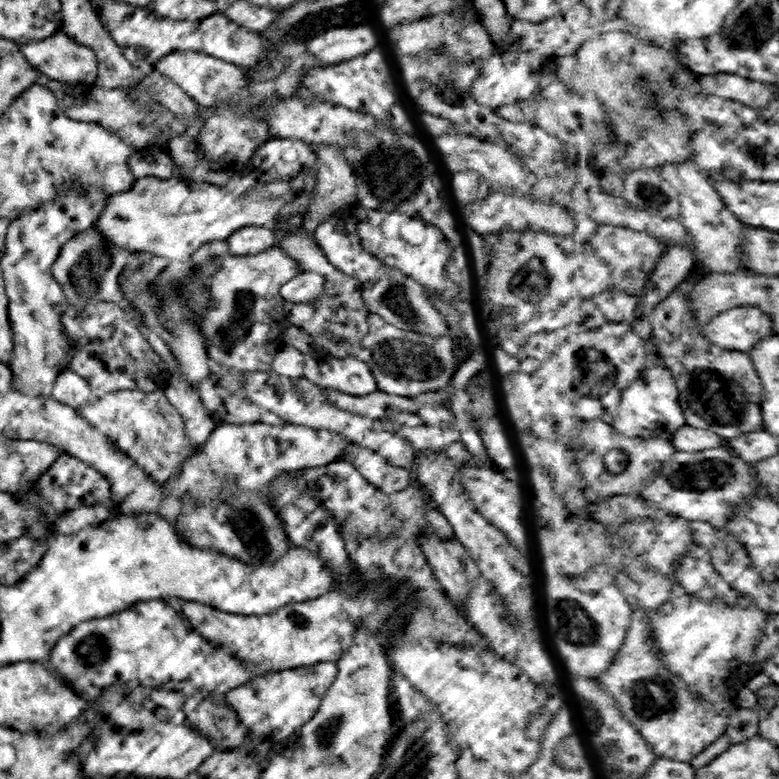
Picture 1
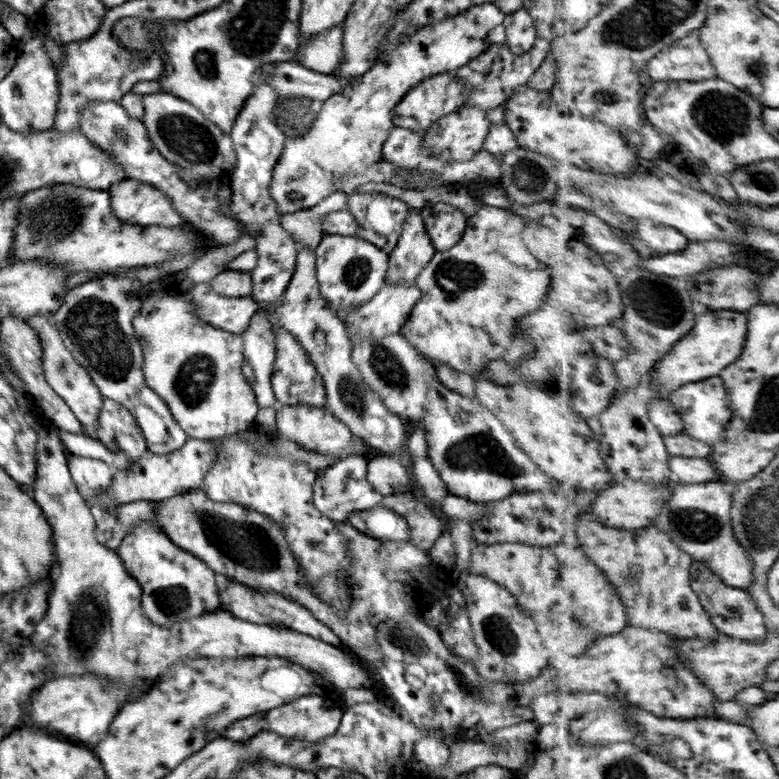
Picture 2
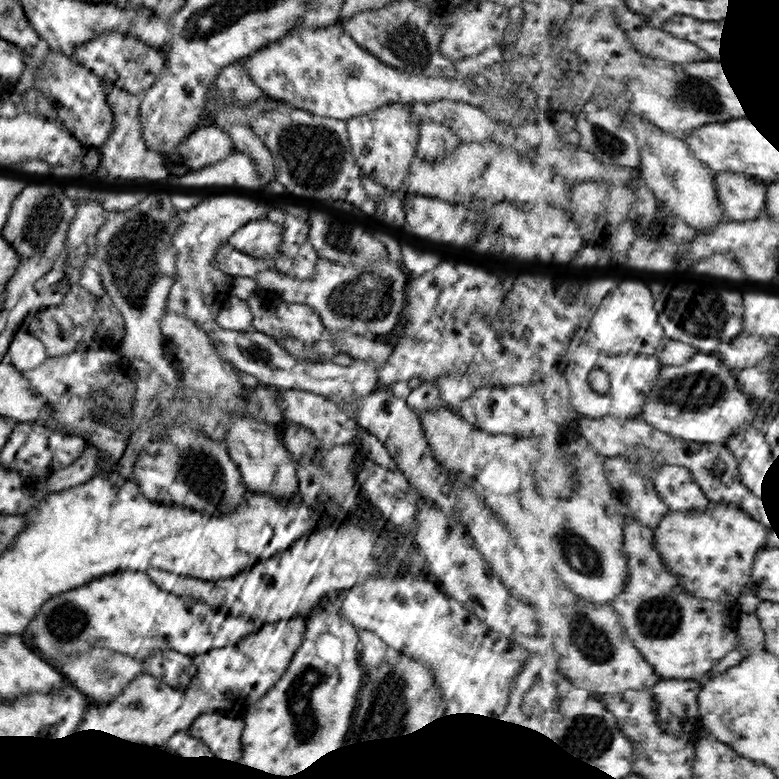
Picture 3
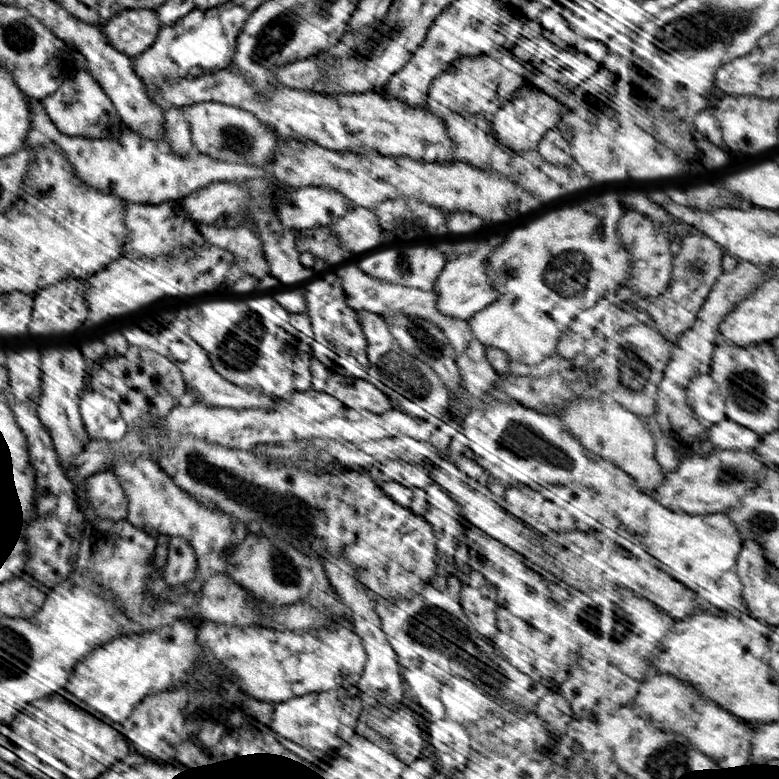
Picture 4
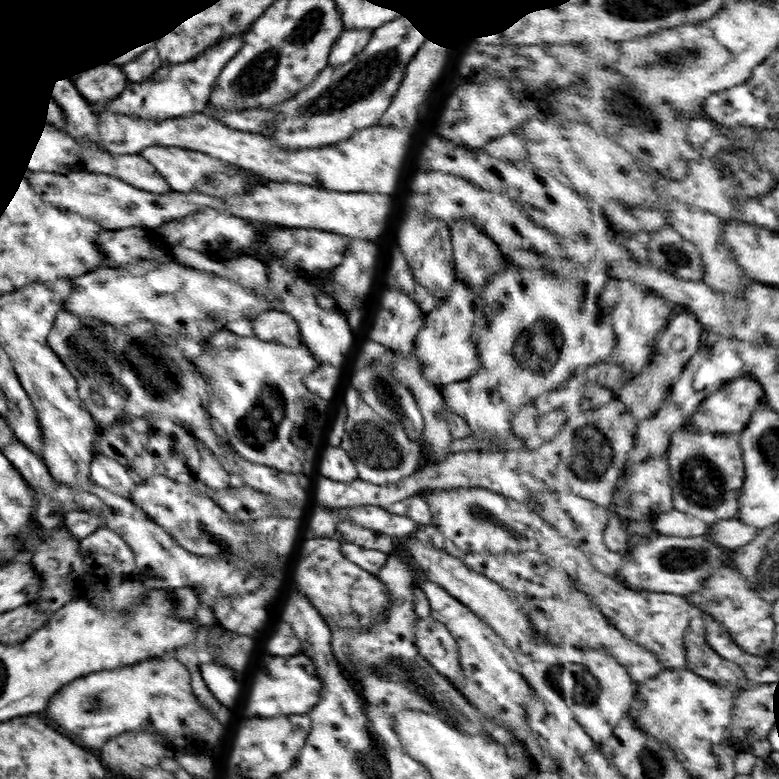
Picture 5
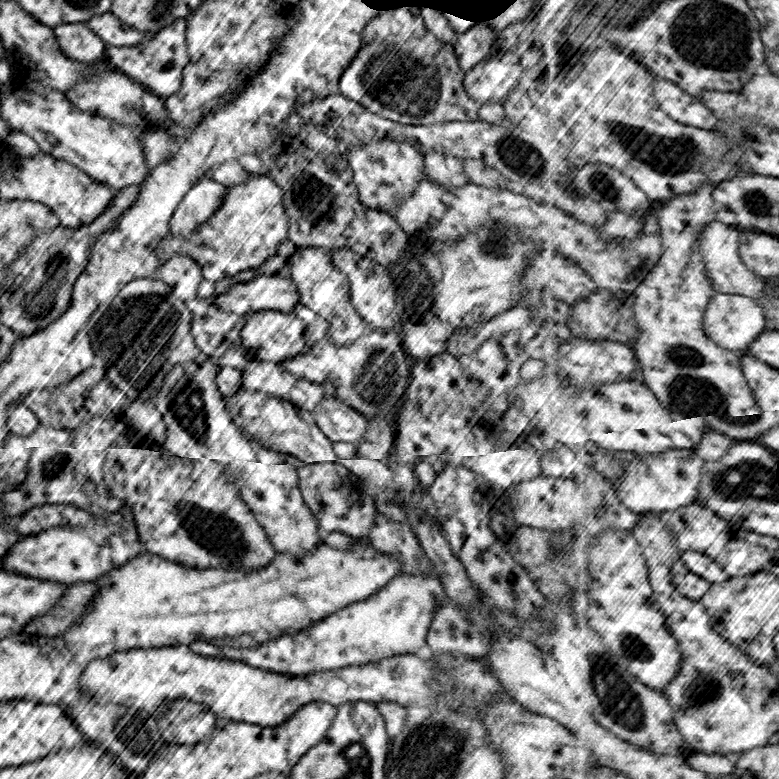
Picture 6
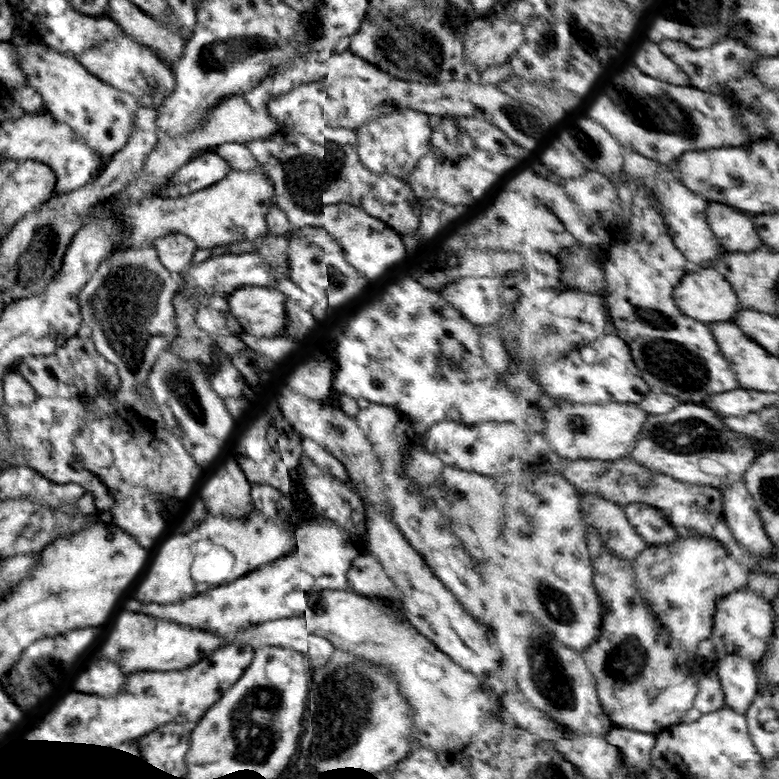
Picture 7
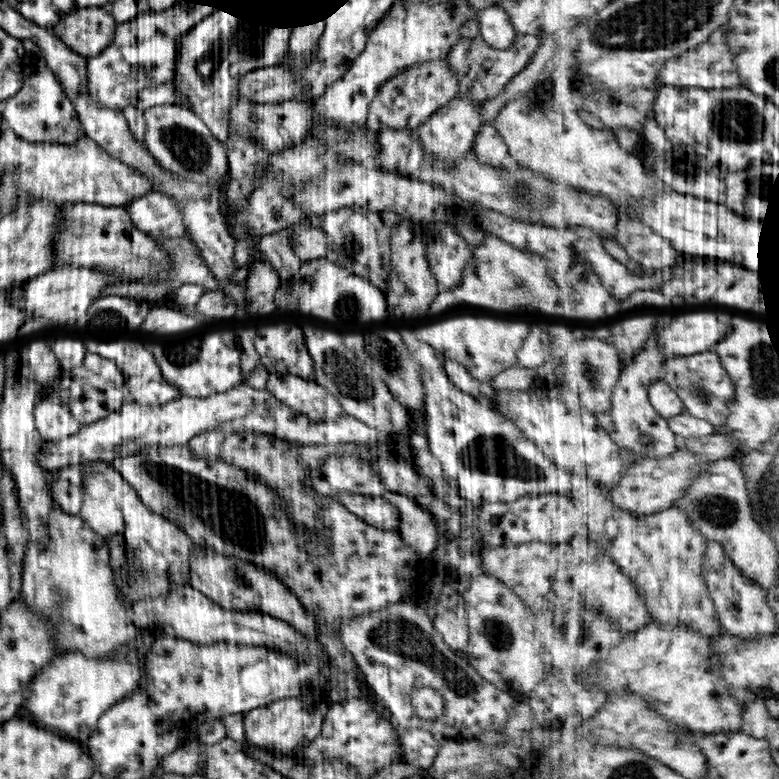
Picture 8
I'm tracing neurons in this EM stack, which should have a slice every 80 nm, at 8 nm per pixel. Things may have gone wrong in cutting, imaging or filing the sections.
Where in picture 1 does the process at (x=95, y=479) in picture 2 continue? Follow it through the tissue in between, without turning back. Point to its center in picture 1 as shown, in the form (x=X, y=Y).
(x=69, y=389)

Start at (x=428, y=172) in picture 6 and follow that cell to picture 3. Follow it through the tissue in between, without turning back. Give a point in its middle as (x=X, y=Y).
(x=434, y=142)

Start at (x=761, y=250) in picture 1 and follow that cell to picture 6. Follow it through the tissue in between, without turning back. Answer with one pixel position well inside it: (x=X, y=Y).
(x=765, y=256)

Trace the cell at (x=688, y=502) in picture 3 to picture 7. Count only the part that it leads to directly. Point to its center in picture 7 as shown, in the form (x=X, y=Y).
(x=650, y=523)

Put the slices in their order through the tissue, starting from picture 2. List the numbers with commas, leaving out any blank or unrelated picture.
2, 8, 4, 5, 1, 3, 7, 6

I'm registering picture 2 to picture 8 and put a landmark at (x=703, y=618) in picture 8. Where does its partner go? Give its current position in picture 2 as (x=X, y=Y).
(x=689, y=617)

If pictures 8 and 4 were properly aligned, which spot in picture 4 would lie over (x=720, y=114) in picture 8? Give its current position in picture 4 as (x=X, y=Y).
(x=774, y=123)

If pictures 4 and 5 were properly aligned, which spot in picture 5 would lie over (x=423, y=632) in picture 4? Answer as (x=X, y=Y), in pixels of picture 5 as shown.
(x=384, y=674)

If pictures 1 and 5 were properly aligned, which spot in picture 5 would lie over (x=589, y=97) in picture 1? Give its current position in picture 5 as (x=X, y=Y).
(x=595, y=138)

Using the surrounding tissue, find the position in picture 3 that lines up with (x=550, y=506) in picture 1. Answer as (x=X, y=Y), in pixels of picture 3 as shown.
(x=543, y=426)

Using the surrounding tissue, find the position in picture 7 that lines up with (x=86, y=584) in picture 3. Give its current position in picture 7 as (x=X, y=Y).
(x=69, y=635)

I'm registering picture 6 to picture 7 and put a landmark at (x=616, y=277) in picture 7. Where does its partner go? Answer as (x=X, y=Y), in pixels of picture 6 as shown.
(x=638, y=317)

